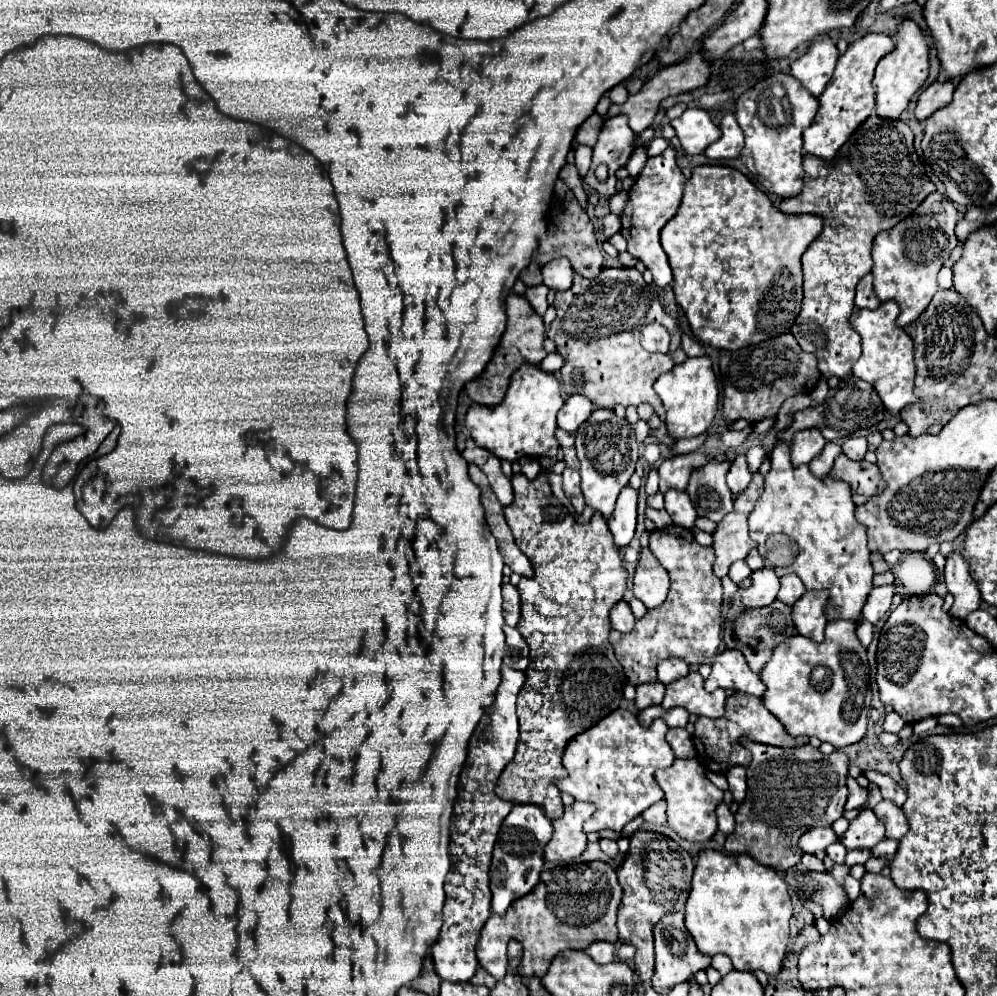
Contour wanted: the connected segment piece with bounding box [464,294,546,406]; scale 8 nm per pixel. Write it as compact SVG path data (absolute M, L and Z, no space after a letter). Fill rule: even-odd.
M510 294L506 300L506 314L508 314L506 332L502 334L502 340L500 340L492 360L486 364L484 372L478 378L470 380L464 388L468 392L468 396L472 398L472 402L478 402L484 406L496 406L502 402L506 388L508 388L508 382L510 382L510 376L518 366L522 366L524 362L538 364L546 356L546 350L542 346L546 330L544 330L542 318L534 312L534 308L528 304L528 300L524 296Z

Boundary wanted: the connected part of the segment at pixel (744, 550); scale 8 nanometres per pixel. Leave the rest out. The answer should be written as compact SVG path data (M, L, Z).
M754 474L750 486L736 496L732 512L728 512L714 530L714 574L718 578L724 578L728 574L728 568L732 562L746 558L746 554L756 546L752 538L748 536L748 514L752 512L758 496L762 494L762 476Z

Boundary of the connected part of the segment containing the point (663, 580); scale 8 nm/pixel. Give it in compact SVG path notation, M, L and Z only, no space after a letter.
M642 548L634 574L634 596L642 600L646 608L656 608L666 600L668 586L670 578L664 566L656 560L650 548Z

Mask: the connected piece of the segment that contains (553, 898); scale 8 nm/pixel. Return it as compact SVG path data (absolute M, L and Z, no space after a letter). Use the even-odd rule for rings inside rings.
M574 862L574 864L562 864L556 866L556 876L550 880L542 878L540 884L528 896L522 896L520 900L514 900L504 916L492 914L488 922L482 928L478 944L476 946L476 956L480 966L486 972L492 972L496 980L502 980L506 976L506 944L510 938L520 940L523 946L522 956L522 976L536 976L542 978L552 962L552 958L562 952L562 950L586 950L592 942L606 940L606 942L618 942L618 930L616 930L616 910L620 904L620 884L616 880L616 872L606 864L606 862Z

